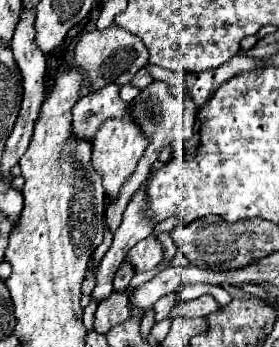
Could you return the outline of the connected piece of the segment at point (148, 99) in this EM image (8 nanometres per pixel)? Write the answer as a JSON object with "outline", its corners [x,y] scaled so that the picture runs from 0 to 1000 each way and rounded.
{"outline":[[[556,231],[534,254],[513,254],[505,271],[477,288],[477,329],[484,329],[498,363],[513,369],[513,380],[527,380],[541,415],[534,415],[527,438],[513,444],[513,455],[498,461],[491,490],[448,519],[441,542],[427,548],[427,565],[384,594],[384,617],[376,617],[376,622],[384,622],[384,657],[391,657],[398,669],[412,669],[412,663],[427,657],[434,622],[441,622],[441,611],[448,611],[470,565],[513,536],[513,524],[520,524],[527,507],[541,501],[541,478],[548,478],[548,467],[570,455],[570,438],[577,438],[591,421],[606,421],[627,398],[677,403],[677,398],[692,392],[692,357],[699,357],[699,346],[706,346],[706,311],[699,311],[692,288],[685,288],[677,277],[649,277],[649,282],[613,277],[599,242],[584,242],[584,236],[570,236],[570,231]]]}

